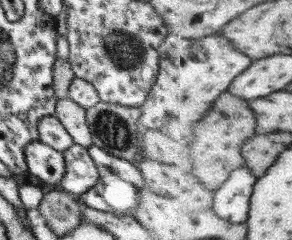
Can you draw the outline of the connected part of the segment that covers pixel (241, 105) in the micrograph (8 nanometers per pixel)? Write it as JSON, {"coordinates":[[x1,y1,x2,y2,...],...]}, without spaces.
{"coordinates":[[223,94,223,98,215,102,215,110,211,110,211,114,207,114,207,118,198,124,195,134,199,136,199,142,195,142,195,146,191,142,191,158,195,158,195,150,197,154,205,154,205,156,193,162,189,166,189,171,192,180,199,180,215,192,223,185,223,182,227,182,233,170,246,164,241,156,241,146,245,144,247,138,255,136,257,118,245,100,235,98,231,94]]}

